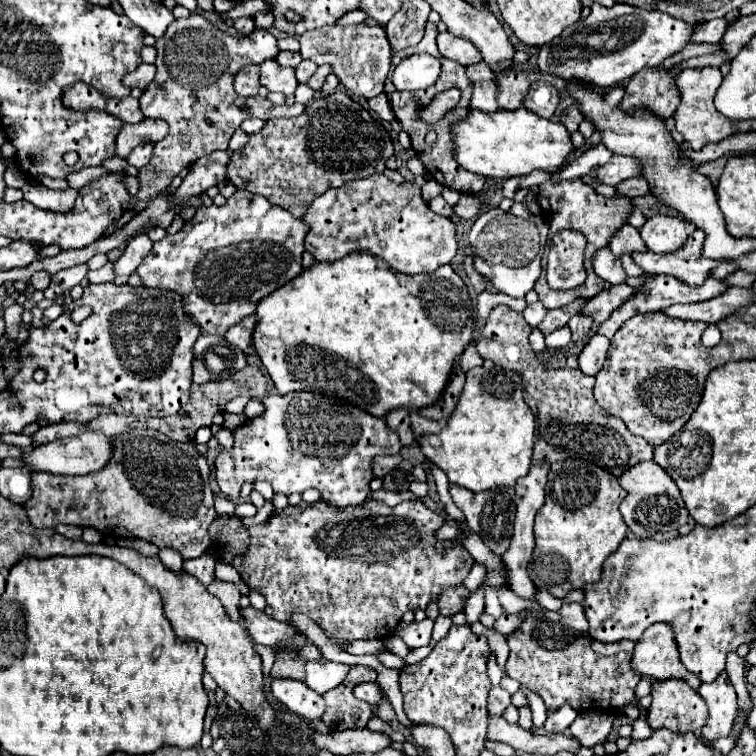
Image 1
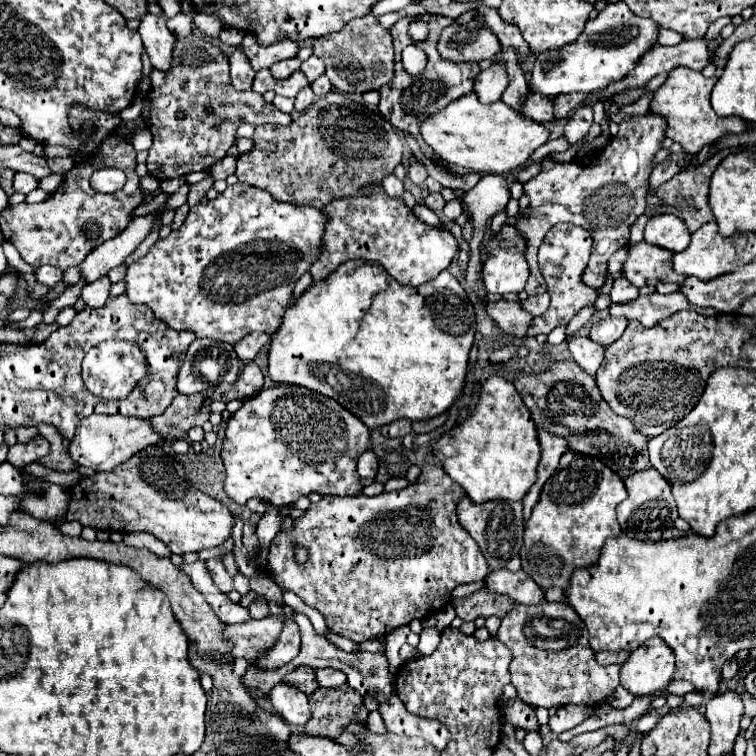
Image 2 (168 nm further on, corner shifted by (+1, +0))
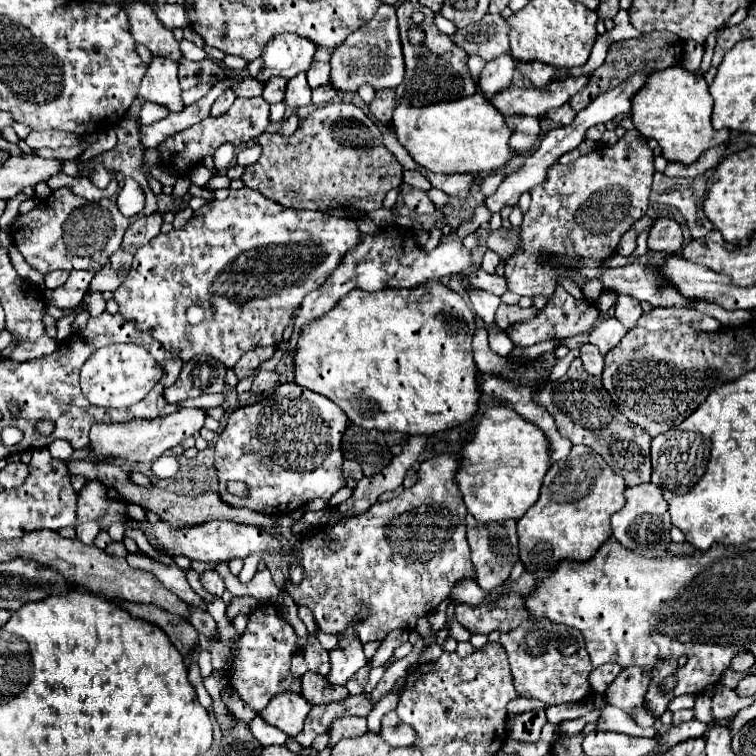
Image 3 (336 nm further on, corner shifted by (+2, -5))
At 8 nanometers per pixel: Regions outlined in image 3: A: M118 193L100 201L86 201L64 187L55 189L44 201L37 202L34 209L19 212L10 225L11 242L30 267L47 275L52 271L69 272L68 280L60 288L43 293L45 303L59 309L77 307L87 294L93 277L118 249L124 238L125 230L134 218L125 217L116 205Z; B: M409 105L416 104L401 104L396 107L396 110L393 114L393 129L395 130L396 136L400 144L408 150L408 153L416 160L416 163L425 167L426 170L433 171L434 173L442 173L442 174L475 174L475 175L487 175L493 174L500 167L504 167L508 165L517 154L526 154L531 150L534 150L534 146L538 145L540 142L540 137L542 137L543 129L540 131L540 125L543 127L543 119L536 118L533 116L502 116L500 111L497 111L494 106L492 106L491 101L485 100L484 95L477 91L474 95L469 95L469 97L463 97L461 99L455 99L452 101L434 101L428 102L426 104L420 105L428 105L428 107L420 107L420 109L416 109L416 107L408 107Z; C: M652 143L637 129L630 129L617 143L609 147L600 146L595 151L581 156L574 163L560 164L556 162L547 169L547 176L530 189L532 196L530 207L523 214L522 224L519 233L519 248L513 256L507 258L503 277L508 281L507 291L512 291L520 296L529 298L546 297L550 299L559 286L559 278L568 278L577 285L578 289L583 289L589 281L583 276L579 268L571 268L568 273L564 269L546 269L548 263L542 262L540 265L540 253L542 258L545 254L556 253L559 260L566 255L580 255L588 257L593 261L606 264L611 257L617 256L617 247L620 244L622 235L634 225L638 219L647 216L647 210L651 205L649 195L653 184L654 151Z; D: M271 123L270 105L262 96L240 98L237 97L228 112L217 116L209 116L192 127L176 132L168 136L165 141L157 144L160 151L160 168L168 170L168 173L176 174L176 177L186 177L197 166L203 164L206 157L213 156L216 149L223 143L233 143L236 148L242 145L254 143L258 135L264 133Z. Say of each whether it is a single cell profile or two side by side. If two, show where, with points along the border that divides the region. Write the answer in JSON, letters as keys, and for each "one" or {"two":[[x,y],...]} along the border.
{"A":{"two":[[69,272],[72,269],[87,268],[95,272]]},"B":{"two":[[505,116],[505,124],[510,132],[508,144],[517,153]]},"C":"one","D":"one"}

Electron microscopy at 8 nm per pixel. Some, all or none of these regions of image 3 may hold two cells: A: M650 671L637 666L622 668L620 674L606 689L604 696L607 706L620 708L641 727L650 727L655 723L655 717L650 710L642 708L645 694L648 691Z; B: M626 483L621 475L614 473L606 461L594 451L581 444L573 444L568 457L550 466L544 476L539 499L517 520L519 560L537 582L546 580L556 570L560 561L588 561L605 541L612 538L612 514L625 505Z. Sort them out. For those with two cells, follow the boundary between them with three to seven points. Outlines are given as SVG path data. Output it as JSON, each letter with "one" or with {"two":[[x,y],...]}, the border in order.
{"A":"one","B":"one"}

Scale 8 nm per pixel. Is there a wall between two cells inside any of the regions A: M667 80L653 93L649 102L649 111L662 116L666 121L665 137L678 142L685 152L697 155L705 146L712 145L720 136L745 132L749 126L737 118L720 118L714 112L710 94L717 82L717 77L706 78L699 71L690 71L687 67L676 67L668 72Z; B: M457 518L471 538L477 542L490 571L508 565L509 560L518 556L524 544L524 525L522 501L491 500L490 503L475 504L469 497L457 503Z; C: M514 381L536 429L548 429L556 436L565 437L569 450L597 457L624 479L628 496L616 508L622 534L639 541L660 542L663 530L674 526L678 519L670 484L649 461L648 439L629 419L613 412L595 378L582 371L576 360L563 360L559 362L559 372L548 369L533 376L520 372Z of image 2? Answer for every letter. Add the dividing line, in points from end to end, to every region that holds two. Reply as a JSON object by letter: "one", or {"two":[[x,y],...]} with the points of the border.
{"A":"one","B":"one","C":{"two":[[651,467],[635,471],[624,479]]}}

